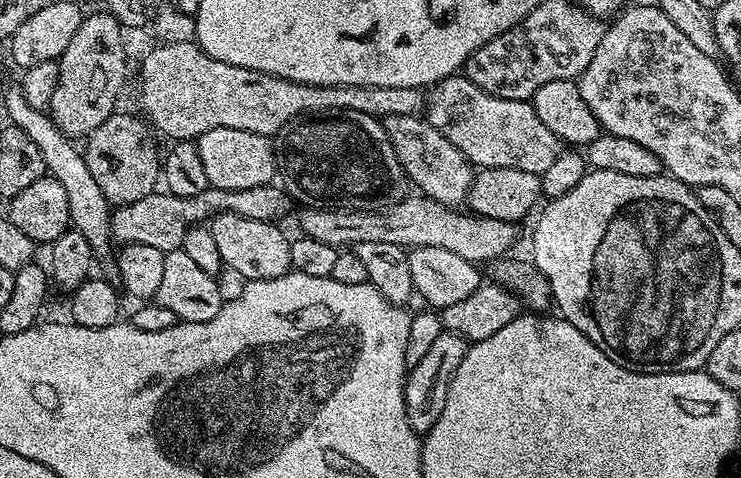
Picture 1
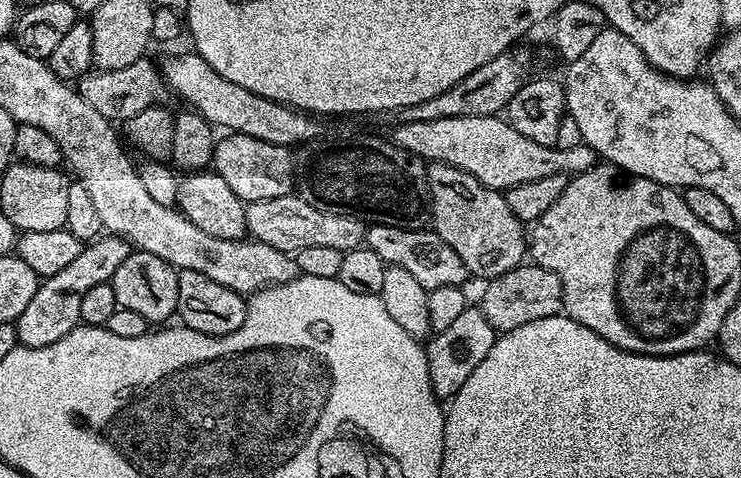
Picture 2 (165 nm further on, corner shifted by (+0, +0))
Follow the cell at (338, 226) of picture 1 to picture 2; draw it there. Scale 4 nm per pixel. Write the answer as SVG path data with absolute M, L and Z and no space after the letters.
M298 194L251 201L246 207L246 226L247 235L251 239L289 254L306 250L306 246L331 246L333 250L345 253L364 244L366 231L364 221L350 214L318 210L318 206L310 206L310 202L303 200Z

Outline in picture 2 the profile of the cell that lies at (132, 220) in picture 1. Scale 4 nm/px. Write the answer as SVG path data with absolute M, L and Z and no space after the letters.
M111 234L101 235L85 243L74 262L67 264L63 270L58 270L58 274L50 274L41 279L34 298L15 320L17 341L25 348L37 348L50 346L50 342L58 342L58 338L66 338L66 334L70 334L70 330L74 330L81 323L82 297L86 290L109 283L114 270L118 270L118 266L126 262L129 251L127 240Z

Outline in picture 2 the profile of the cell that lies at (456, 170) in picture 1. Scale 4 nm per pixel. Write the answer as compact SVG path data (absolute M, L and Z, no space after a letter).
M431 163L428 191L433 231L466 262L469 275L496 279L523 263L528 248L526 230L499 189L482 186L472 174L448 163Z

